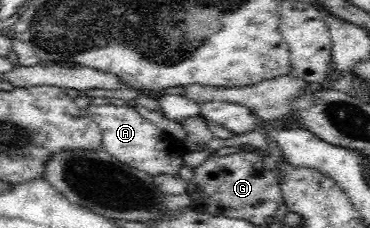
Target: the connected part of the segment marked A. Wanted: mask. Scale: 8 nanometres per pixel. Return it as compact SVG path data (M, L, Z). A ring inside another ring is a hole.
M84 93L74 98L74 101L79 108L87 109L90 116L102 129L101 148L120 162L153 177L159 174L178 175L178 170L184 166L182 156L186 154L186 149L184 149L182 142L157 128L152 122L142 117L134 107L112 104L92 105L90 104L91 99Z

